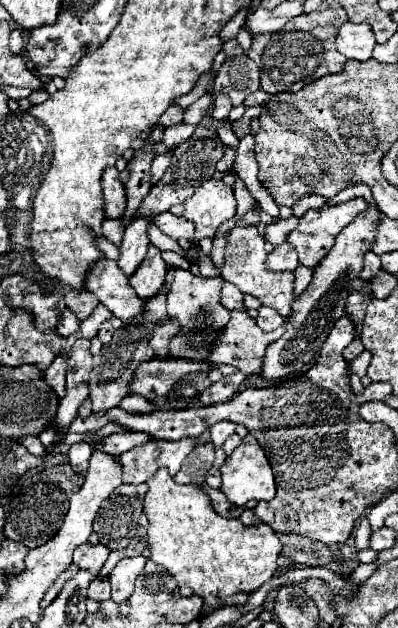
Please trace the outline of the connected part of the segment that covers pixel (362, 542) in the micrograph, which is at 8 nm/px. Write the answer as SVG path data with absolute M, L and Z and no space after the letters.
M356 526L354 530L354 540L356 540L356 548L368 548L368 534L370 534L370 526Z

